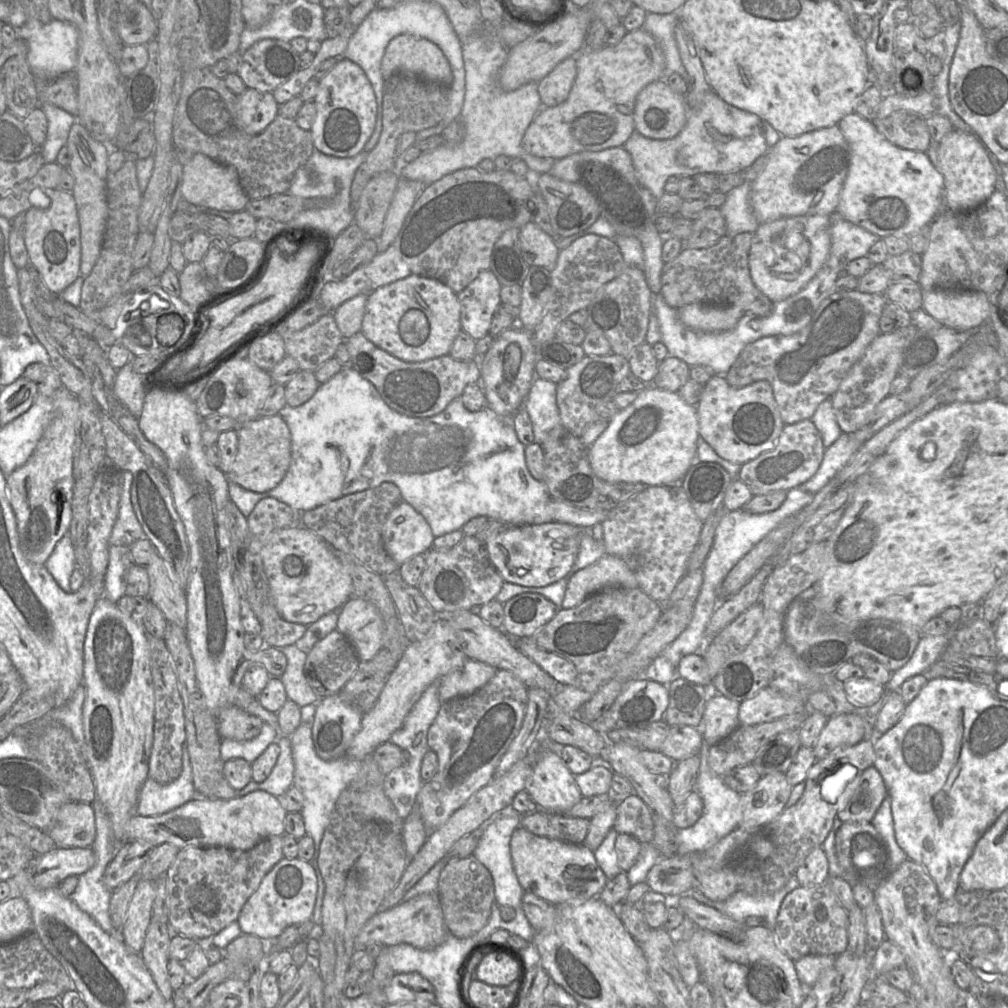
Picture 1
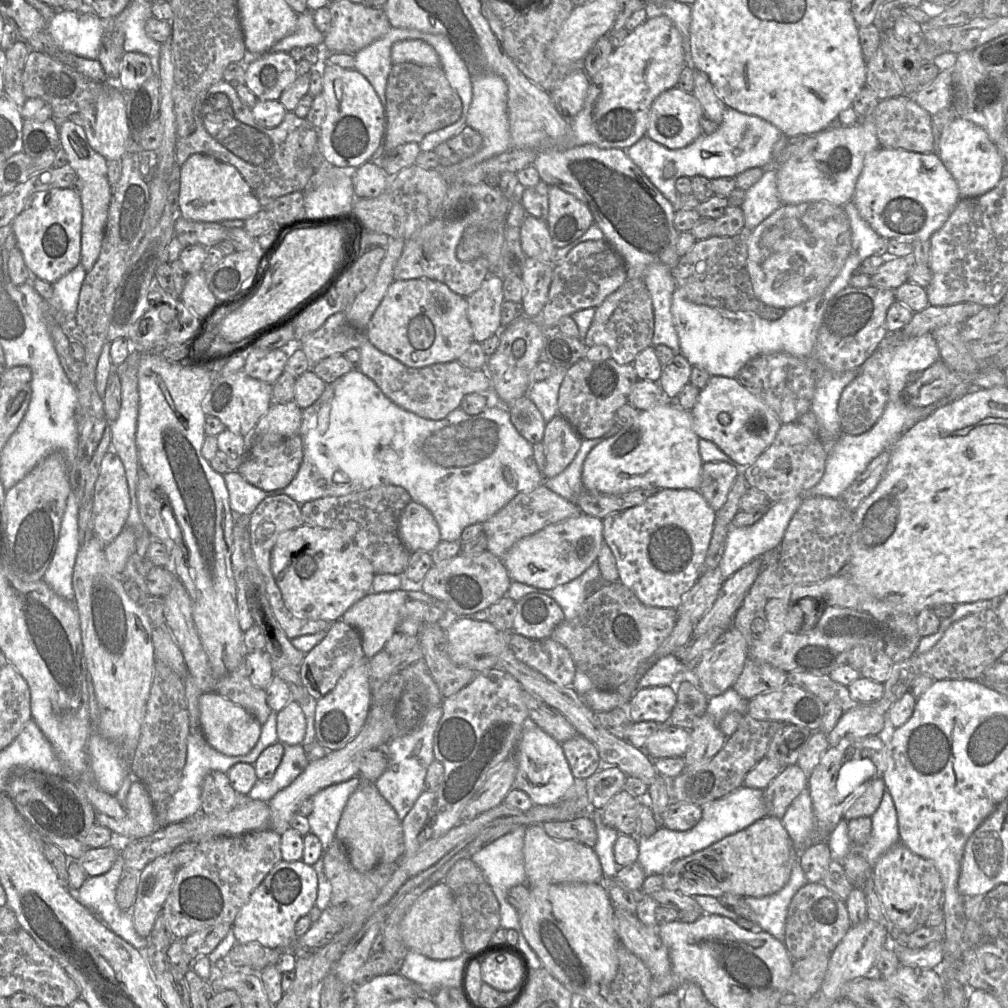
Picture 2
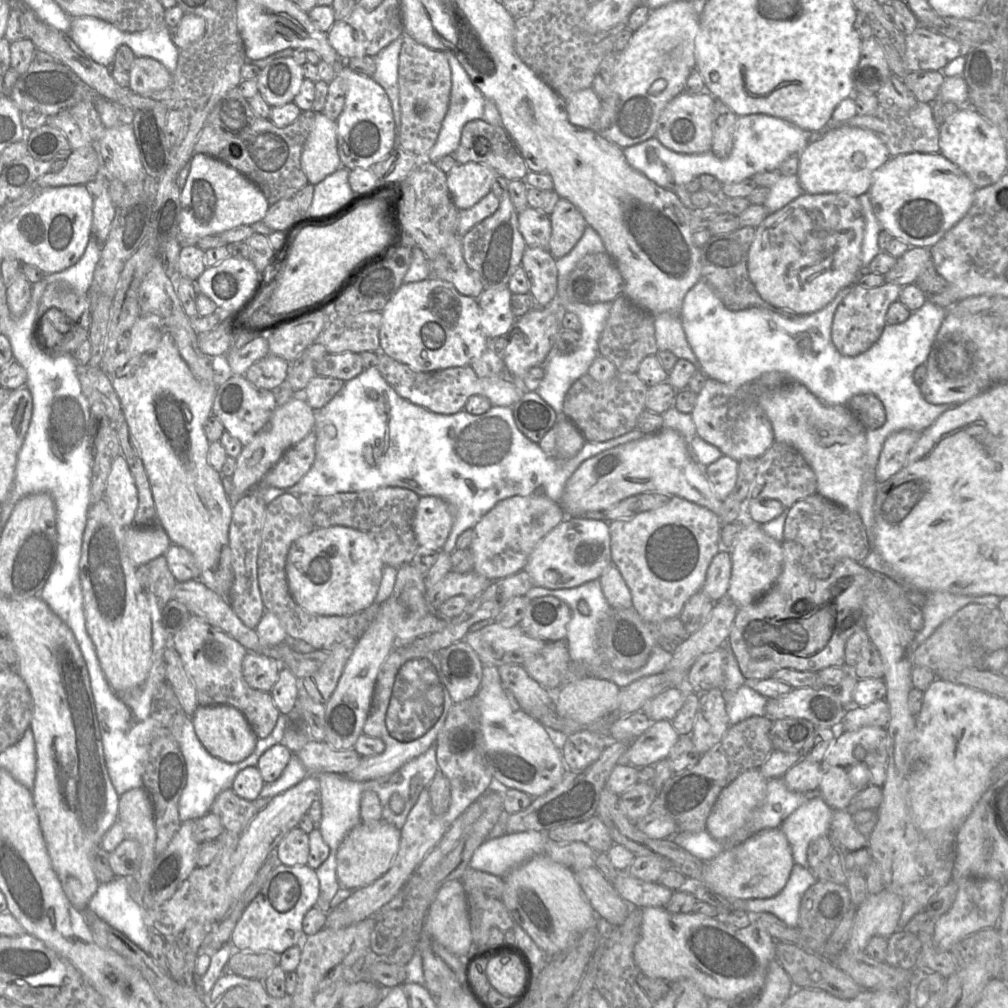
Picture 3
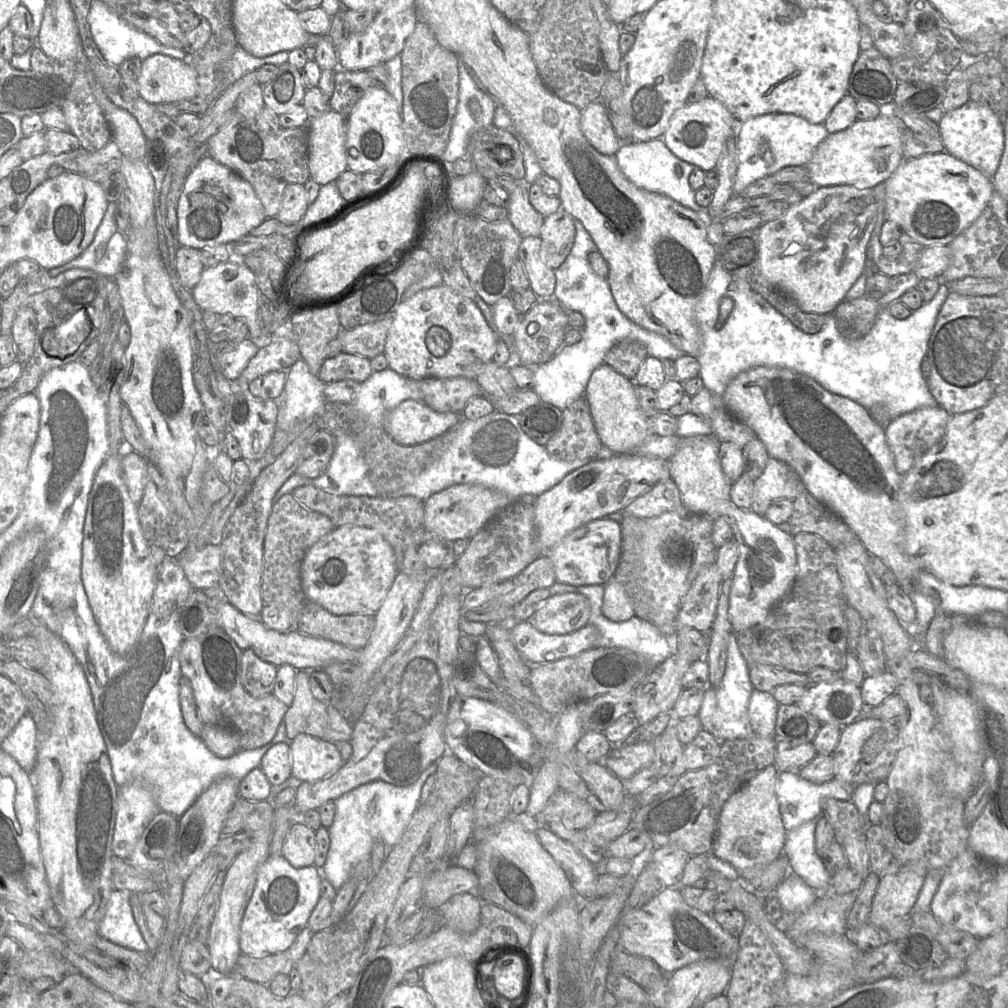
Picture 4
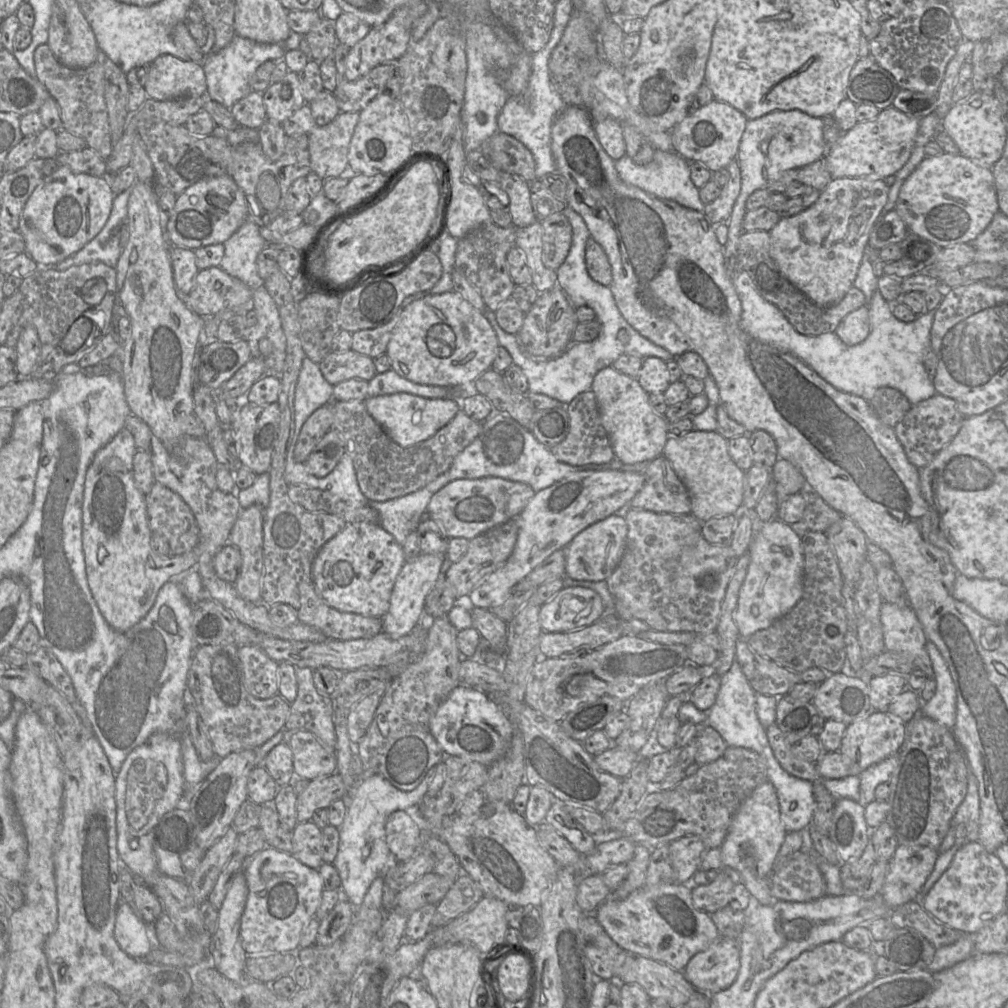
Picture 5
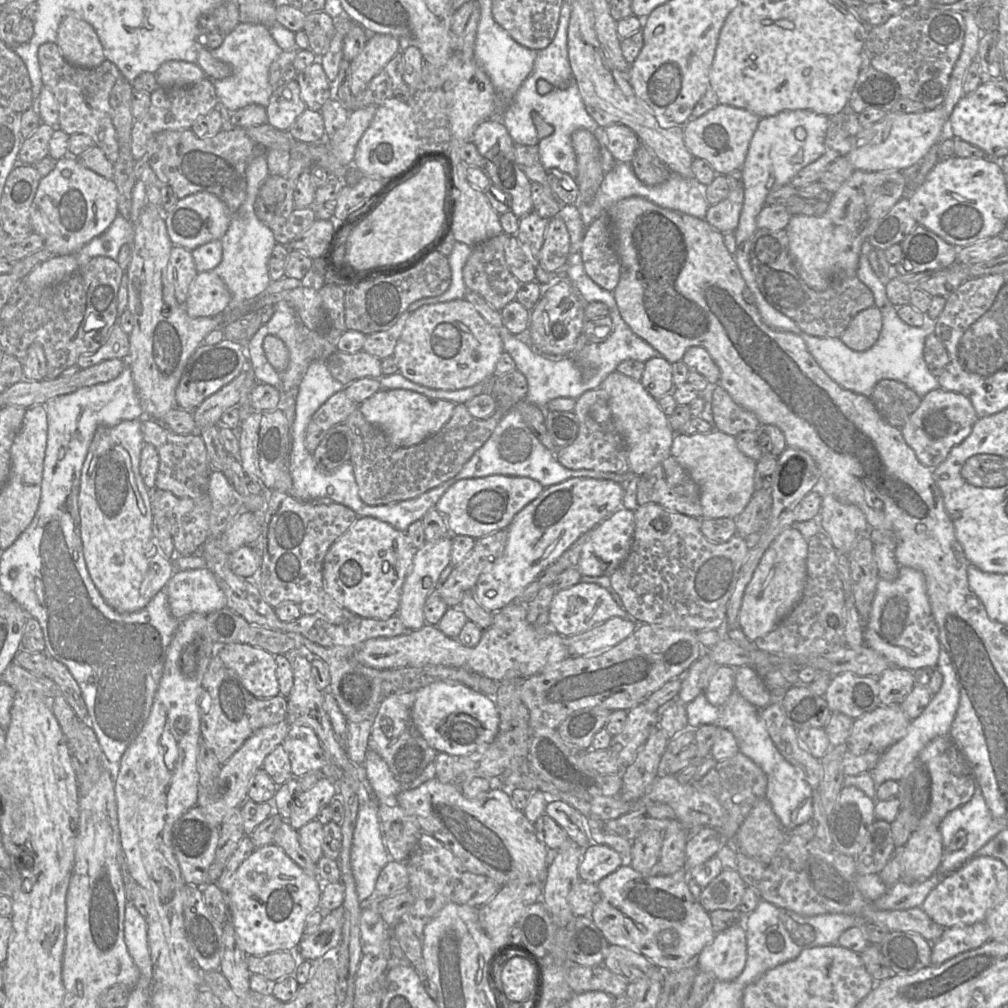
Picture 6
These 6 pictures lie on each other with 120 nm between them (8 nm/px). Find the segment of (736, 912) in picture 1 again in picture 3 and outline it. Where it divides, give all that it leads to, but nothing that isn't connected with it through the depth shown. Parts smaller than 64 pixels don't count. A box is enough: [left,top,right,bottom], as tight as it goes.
[745,863,817,927]

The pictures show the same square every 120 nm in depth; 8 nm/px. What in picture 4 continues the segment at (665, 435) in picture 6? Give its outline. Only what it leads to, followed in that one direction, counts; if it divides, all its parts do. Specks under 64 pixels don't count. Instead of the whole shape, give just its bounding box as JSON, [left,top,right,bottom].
[585,363,650,455]

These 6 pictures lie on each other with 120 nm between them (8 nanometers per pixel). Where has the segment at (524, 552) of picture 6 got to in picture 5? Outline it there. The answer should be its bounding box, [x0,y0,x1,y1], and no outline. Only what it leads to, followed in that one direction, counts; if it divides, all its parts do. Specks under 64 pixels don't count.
[469,471,644,608]

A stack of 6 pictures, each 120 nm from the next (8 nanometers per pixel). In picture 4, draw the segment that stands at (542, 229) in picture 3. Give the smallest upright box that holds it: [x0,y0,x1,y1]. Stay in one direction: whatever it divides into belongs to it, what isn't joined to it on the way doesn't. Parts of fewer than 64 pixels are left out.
[506,182,545,236]

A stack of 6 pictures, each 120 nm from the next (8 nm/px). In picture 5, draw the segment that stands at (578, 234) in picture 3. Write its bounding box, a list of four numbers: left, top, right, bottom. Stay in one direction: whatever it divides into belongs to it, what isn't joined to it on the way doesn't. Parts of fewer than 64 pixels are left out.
[542,212,572,271]

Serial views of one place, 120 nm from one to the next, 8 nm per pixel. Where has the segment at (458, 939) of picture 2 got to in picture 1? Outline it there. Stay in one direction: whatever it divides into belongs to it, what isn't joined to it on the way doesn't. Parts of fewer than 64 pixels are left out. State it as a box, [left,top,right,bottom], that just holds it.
[355,890,448,950]

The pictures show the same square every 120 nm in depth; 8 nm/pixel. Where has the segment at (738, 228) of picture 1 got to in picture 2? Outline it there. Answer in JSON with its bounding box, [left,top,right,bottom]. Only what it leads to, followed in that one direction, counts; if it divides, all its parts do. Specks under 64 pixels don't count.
[740,169,782,230]

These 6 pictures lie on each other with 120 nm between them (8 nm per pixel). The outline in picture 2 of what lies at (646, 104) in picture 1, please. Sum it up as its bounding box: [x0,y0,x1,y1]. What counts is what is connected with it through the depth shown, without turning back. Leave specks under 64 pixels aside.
[646,87,702,149]

